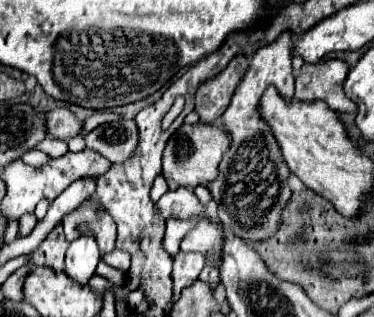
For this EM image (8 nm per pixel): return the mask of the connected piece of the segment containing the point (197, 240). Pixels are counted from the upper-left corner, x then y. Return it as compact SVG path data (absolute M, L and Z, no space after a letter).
M200 220L182 240L180 250L184 252L202 252L206 256L206 268L200 274L202 282L212 286L212 292L220 284L218 280L218 264L222 256L222 224L214 224L210 220Z

